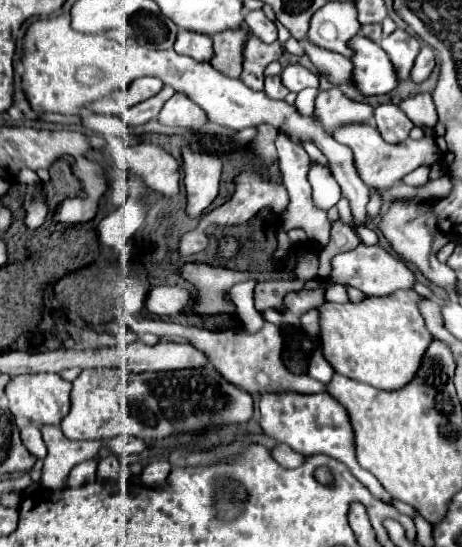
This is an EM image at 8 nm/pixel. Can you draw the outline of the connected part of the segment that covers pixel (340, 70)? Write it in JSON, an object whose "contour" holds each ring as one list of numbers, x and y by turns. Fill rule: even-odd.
{"contour":[[303,42,303,48,307,52,307,56,311,58,311,62,315,64,315,68,319,70,321,76,325,76,331,84,341,86,341,84,353,84,353,62,337,52,329,52,323,50,311,42]]}

